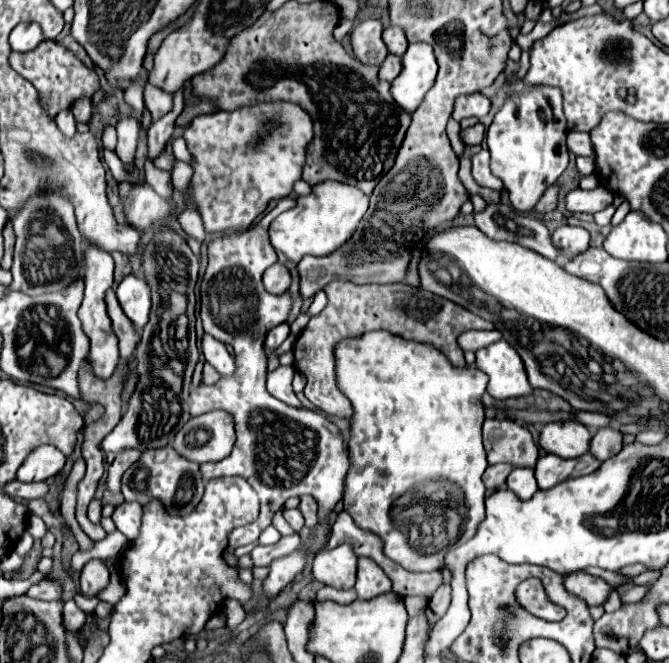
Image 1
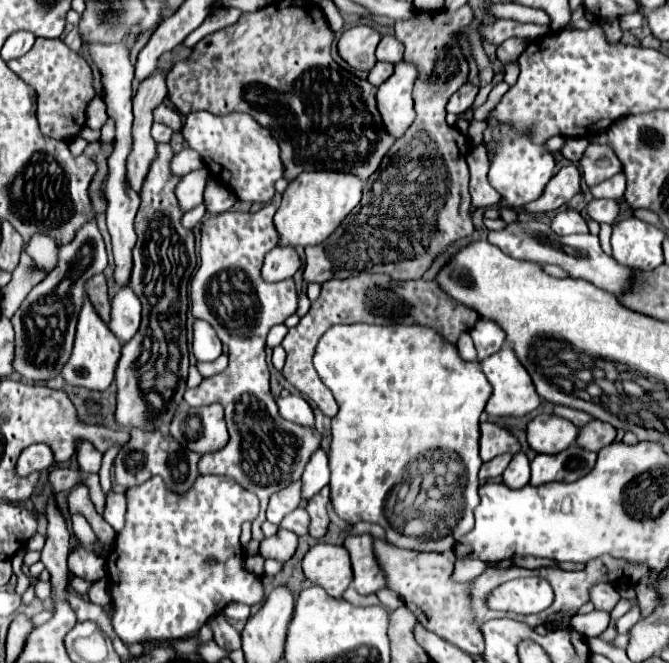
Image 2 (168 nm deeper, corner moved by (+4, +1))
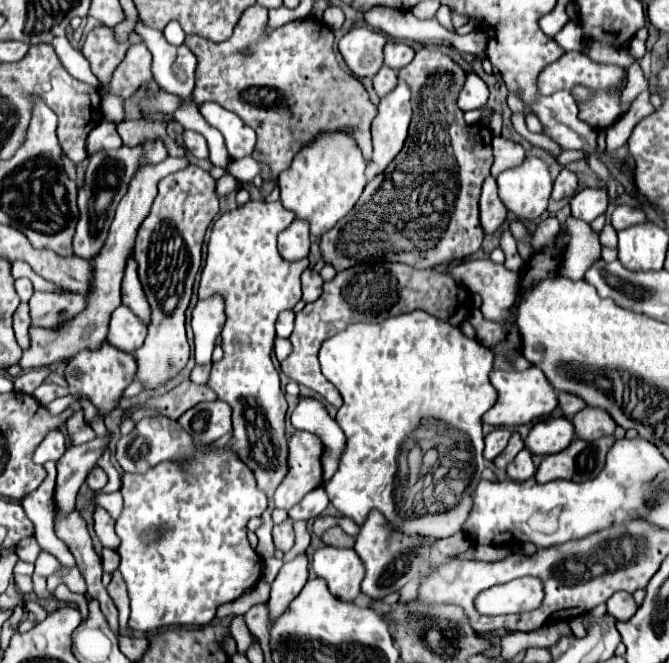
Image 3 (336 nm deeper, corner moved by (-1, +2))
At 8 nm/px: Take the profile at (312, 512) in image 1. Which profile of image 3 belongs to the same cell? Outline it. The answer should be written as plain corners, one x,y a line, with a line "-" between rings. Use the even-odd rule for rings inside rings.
333,528
329,532
325,532
321,536
321,540
327,544
327,546
341,546
341,548
353,548
355,544
355,538
345,534
341,528

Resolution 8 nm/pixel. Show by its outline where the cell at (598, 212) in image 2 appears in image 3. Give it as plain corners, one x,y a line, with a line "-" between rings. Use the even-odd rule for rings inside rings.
621,204
611,214
611,224
615,230
625,230
625,228
631,228
631,226
643,224
643,222
649,222
649,220
647,220
647,214
639,206

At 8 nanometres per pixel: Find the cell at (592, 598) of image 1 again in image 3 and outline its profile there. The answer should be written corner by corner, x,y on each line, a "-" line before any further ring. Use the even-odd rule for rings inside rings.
617,592
607,600
607,612
619,622
627,622
637,612
637,604
629,592

